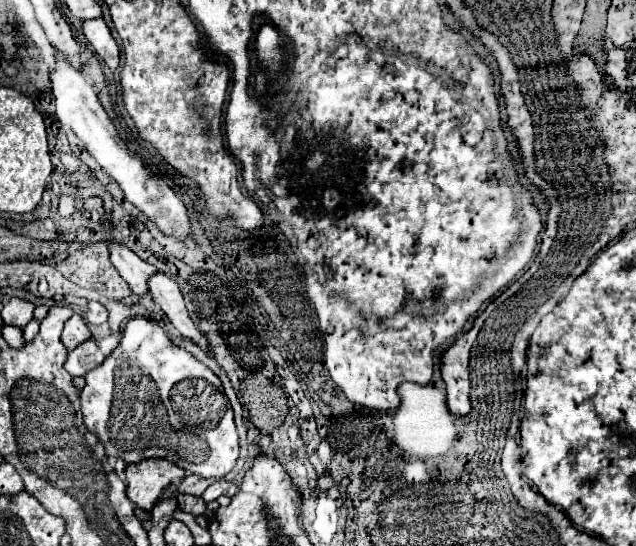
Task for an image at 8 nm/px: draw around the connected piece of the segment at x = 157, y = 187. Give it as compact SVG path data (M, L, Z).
M62 54L56 58L56 72L52 72L52 94L56 100L56 116L62 126L70 128L84 144L86 152L94 156L94 160L120 184L122 192L126 194L126 200L132 202L144 216L158 226L158 230L166 236L176 238L178 242L192 242L194 230L188 218L186 204L178 198L178 194L166 184L164 178L156 176L148 166L142 162L140 156L132 154L128 146L118 136L118 130L112 122L112 118L106 114L102 104L98 102L98 96L94 92L94 86L86 76L82 76L78 70L74 70Z

